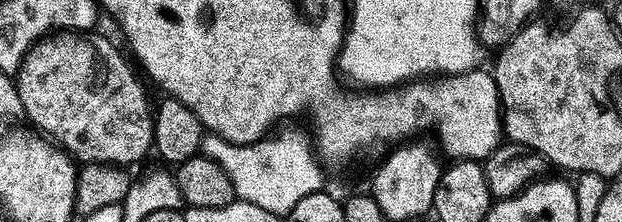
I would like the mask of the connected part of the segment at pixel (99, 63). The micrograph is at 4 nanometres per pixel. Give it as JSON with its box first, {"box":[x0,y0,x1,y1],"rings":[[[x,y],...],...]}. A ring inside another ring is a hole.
{"box":[17,31,155,166],"rings":[[[98,31],[64,32],[40,40],[32,48],[17,73],[23,116],[31,119],[46,139],[62,148],[80,165],[132,166],[141,163],[147,155],[152,155],[155,146],[153,104],[151,108],[147,88],[143,85],[144,77],[125,55],[124,49],[119,49],[109,37],[99,35]]]}

